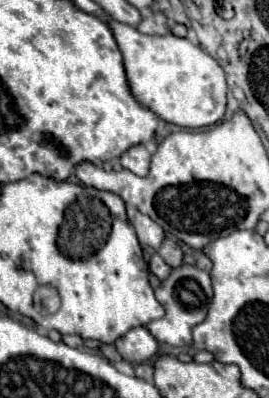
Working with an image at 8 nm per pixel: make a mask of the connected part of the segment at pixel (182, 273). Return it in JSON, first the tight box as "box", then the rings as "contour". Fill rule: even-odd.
{"box":[147,265,213,347],"contour":[[[181,265],[177,269],[171,271],[171,275],[161,281],[161,285],[155,289],[155,297],[157,301],[163,305],[165,309],[165,315],[157,321],[151,321],[147,325],[149,333],[159,341],[159,343],[167,343],[171,347],[181,347],[181,345],[191,345],[191,329],[201,323],[207,315],[207,309],[209,309],[209,299],[213,297],[213,291],[211,291],[211,279],[209,279],[209,273],[197,269],[195,265]],[[185,291],[193,291],[199,299],[199,303],[195,307],[187,307],[185,299],[183,299],[183,293]]]}

